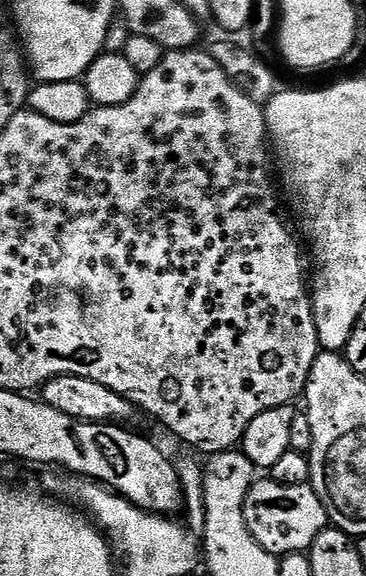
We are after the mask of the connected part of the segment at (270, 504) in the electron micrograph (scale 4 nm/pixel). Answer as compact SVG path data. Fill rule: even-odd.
M271 479L253 480L244 499L244 518L250 535L278 559L287 553L303 553L311 549L316 536L330 525L326 507L311 484L283 485Z

